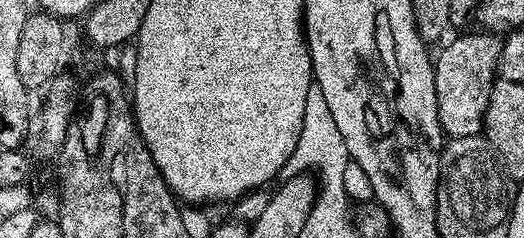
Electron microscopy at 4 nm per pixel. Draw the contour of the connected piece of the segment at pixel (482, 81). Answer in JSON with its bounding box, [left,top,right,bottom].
[434,30,503,138]

